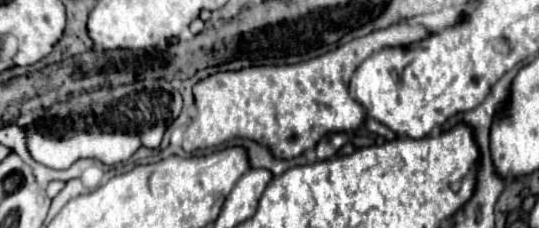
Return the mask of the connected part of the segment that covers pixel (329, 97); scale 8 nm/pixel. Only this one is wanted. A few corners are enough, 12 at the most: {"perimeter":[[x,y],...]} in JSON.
{"perimeter":[[398,23],[298,65],[194,87],[182,149],[234,137],[294,159],[366,111],[348,91],[384,47],[432,35]]}

